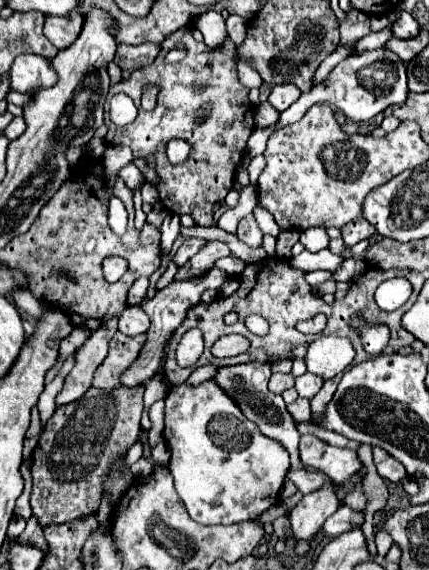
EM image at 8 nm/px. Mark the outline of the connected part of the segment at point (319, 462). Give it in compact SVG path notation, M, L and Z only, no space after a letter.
M316 435L300 437L300 459L306 467L324 471L330 479L334 479L334 483L344 483L352 475L360 473L362 467L356 451L328 445Z

